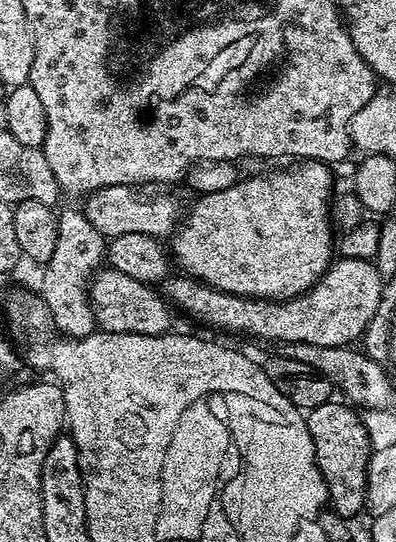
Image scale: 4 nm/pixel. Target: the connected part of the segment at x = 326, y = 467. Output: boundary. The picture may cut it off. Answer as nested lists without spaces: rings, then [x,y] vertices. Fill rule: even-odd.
[[[329,400],[321,407],[310,410],[306,419],[317,467],[327,484],[330,508],[338,517],[352,519],[359,512],[364,512],[367,503],[367,472],[373,450],[362,416],[350,404],[338,400]]]

